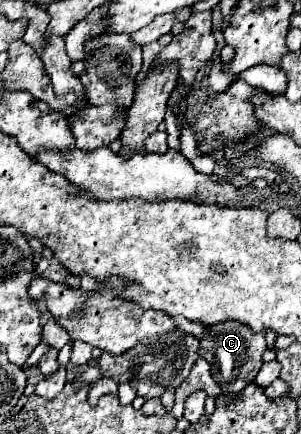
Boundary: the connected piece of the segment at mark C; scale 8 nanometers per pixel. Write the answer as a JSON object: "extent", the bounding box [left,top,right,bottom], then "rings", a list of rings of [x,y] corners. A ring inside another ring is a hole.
{"extent":[200,322,266,394],"rings":[[[216,322],[206,326],[204,336],[200,338],[200,356],[210,364],[212,378],[216,378],[224,394],[238,394],[244,386],[252,384],[258,370],[262,368],[262,352],[266,350],[264,332],[252,332],[242,322]]]}

